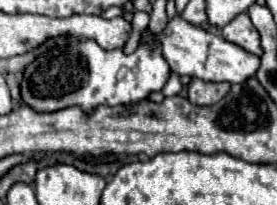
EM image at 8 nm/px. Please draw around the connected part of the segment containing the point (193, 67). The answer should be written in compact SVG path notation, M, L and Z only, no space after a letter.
M174 16L168 20L166 28L160 34L152 34L148 28L140 34L140 42L152 44L162 48L162 56L170 64L174 74L186 74L192 78L200 78L204 82L230 82L238 84L246 78L254 76L254 70L258 70L258 56L246 54L240 46L234 46L232 42L226 42L218 32L208 32L200 26L194 26L180 16Z

